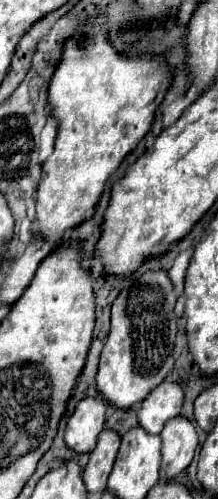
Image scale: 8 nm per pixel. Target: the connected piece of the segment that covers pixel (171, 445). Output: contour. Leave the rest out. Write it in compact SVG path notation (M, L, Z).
M178 415L164 423L160 433L162 437L162 469L172 479L180 471L184 471L196 453L198 447L198 433L194 421Z

